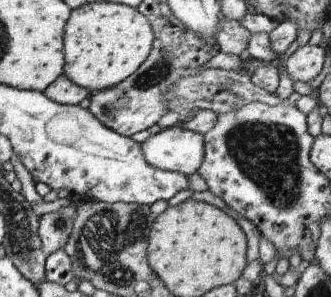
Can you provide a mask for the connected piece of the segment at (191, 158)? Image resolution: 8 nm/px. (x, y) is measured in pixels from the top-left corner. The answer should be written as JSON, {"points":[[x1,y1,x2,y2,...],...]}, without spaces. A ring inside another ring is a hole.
{"points":[[177,123,157,133,141,144,145,160,159,170,190,176,203,164,204,135,181,127]]}

